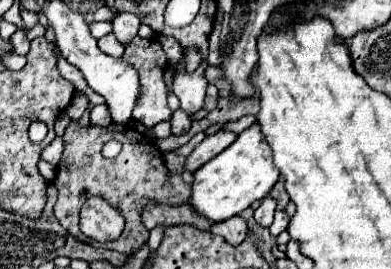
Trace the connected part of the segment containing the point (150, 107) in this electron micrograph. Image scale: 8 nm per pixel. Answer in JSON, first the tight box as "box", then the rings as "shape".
{"box":[123,37,173,127],"shape":[[[135,37],[131,43],[125,45],[123,59],[129,61],[129,65],[133,65],[137,69],[139,79],[141,79],[141,97],[139,97],[135,109],[133,109],[133,119],[143,123],[145,127],[155,127],[157,123],[169,121],[173,111],[167,107],[167,87],[165,87],[165,81],[163,81],[163,71],[167,67],[167,57],[161,49],[161,43],[157,39]]]}

